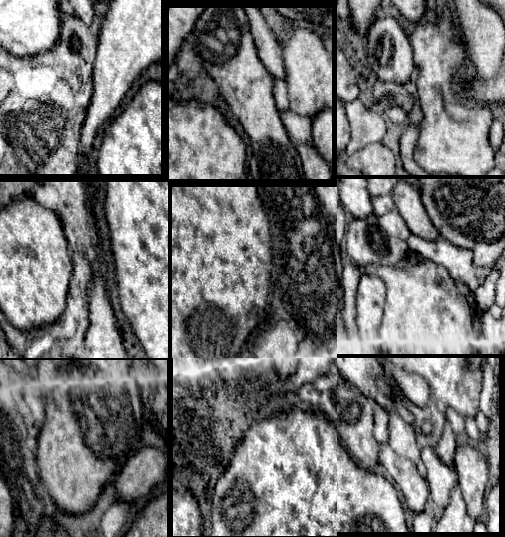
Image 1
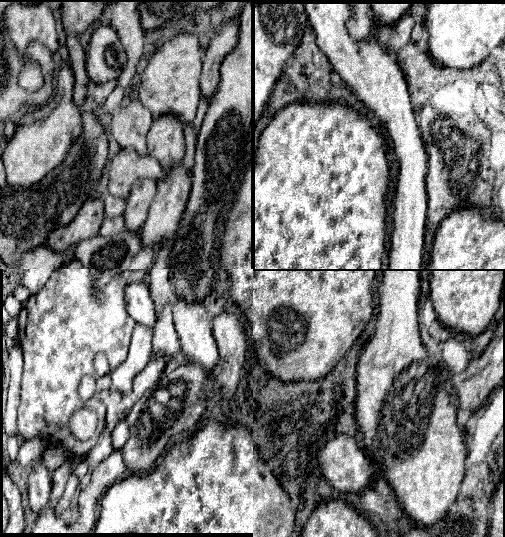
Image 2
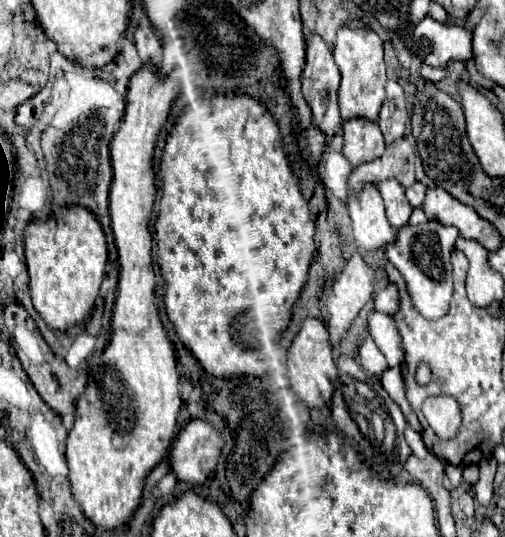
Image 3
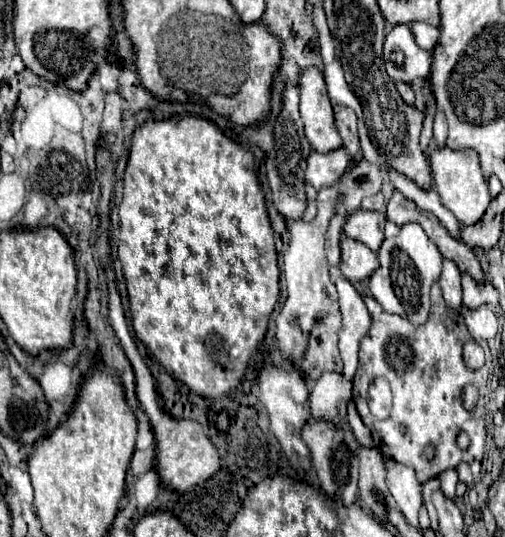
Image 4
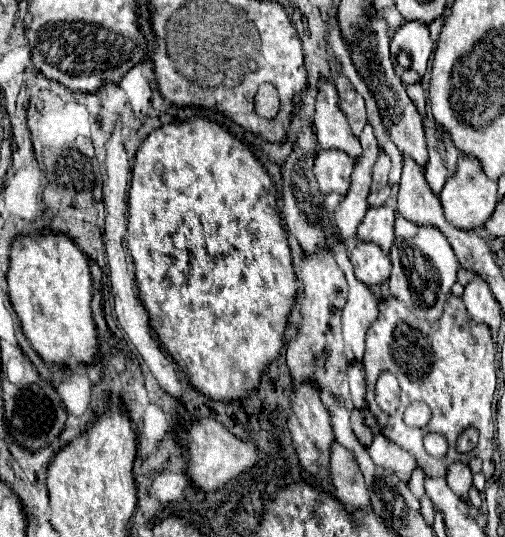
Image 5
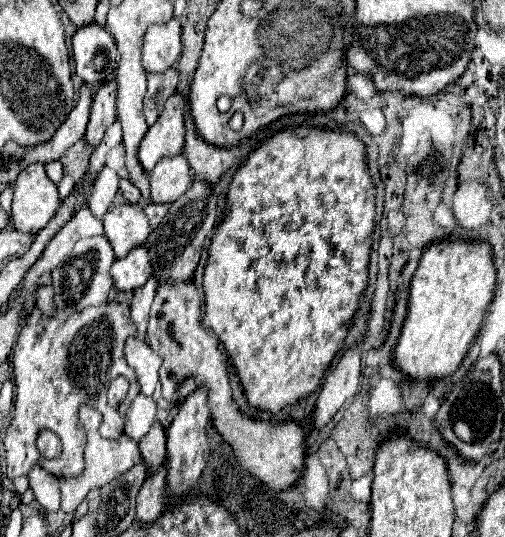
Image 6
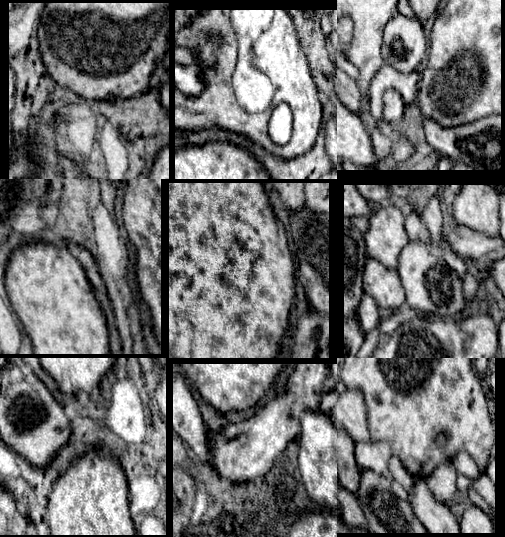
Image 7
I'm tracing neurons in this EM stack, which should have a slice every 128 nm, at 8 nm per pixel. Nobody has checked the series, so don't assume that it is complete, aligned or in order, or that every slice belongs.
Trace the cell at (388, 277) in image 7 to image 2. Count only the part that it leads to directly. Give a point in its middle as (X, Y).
(170, 196)

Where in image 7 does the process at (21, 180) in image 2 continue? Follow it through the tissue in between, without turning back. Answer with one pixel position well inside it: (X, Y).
(476, 207)

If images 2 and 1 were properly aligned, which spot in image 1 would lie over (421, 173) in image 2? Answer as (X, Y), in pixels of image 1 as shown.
(73, 164)

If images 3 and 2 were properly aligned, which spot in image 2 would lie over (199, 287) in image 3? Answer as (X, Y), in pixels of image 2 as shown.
(331, 294)

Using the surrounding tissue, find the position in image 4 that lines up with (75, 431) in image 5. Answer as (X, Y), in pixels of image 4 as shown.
(63, 431)

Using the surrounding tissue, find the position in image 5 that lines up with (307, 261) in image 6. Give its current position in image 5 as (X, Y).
(197, 261)

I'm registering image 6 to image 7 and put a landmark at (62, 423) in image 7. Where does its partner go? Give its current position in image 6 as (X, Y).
(440, 425)

